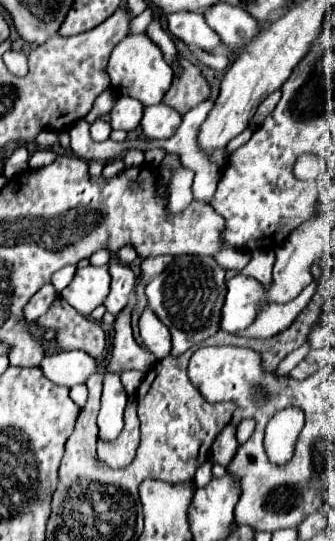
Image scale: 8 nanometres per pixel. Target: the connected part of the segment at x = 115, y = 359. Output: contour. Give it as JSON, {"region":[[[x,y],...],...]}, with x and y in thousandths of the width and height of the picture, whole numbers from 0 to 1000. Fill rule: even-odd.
{"region":[[[376,567],[346,597],[340,597],[340,638],[334,638],[334,667],[322,671],[322,678],[340,689],[358,689],[370,682],[412,682],[412,686],[442,686],[466,664],[424,645],[400,623],[394,623],[394,604],[388,604],[388,567]]]}

